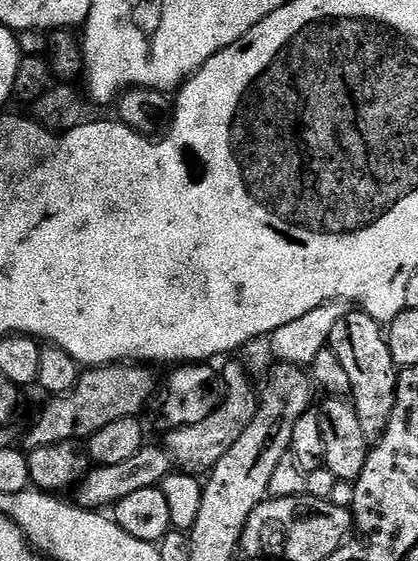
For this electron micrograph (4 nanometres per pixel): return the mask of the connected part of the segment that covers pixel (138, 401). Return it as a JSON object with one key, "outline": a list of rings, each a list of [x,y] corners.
{"outline":[[[126,362],[85,369],[73,390],[47,399],[48,403],[41,408],[40,415],[33,420],[24,438],[23,449],[31,452],[55,442],[80,442],[114,420],[143,415],[144,405],[153,401],[158,386],[158,378],[156,382],[155,376],[148,370],[151,369],[147,365]]]}

